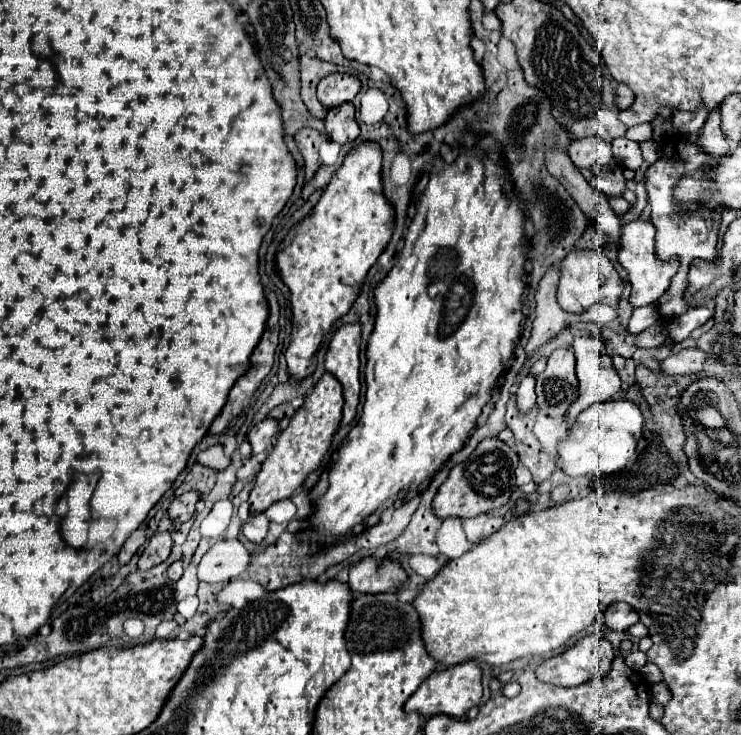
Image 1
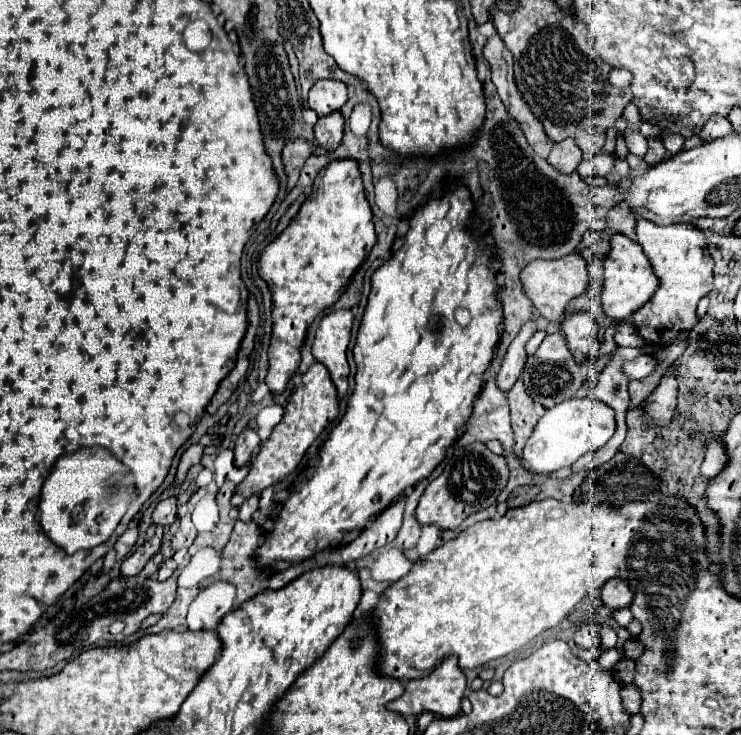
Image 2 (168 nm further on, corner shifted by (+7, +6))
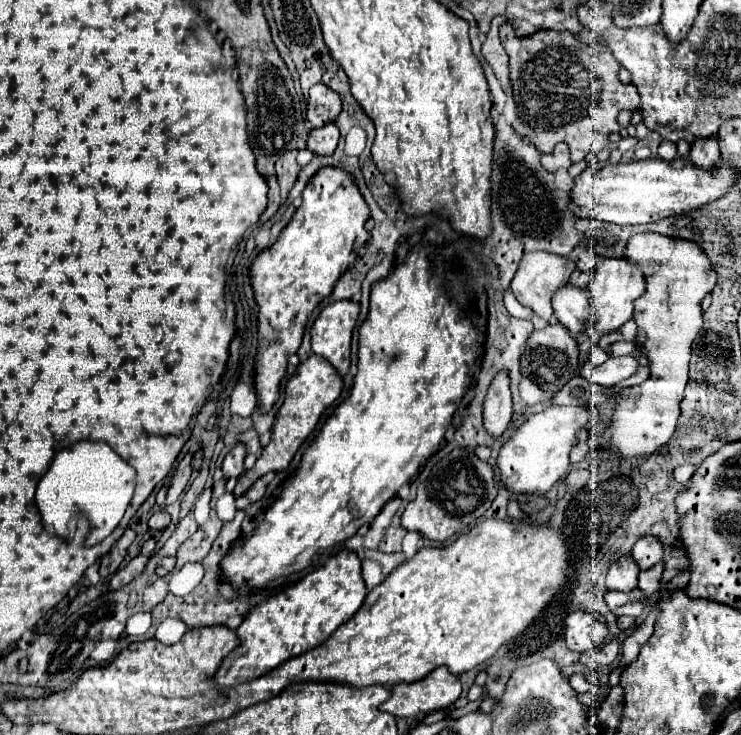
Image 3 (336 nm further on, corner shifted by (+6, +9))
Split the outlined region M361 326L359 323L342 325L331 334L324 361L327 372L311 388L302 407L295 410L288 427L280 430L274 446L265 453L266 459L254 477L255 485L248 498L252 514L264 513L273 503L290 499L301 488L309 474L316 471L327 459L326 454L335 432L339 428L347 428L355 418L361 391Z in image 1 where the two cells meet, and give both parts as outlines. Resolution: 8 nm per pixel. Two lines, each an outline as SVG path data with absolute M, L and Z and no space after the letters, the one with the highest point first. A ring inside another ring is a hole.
M355 323L342 325L331 334L328 344L327 355L325 355L325 367L331 376L338 379L343 387L344 405L340 428L347 428L355 418L357 405L359 405L359 391L361 381L359 370L359 351L361 349L361 324Z
M325 372L319 382L311 388L302 407L295 410L295 415L289 420L288 427L280 430L274 446L265 453L266 459L259 466L259 472L254 477L255 485L248 498L252 514L264 513L273 503L290 499L301 488L309 474L316 471L327 459L326 454L333 435L340 428L343 405L342 385L337 378L331 376L331 373Z

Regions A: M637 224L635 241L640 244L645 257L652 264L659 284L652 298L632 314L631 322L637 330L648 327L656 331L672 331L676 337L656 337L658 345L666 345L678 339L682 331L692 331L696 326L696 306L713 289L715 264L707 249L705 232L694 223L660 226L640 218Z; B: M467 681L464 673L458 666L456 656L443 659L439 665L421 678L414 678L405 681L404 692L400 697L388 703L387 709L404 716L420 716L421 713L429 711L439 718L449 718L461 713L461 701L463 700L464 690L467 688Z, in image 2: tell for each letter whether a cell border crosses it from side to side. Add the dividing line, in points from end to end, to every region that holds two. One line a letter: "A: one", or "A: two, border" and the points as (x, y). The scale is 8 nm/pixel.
A: one
B: one

